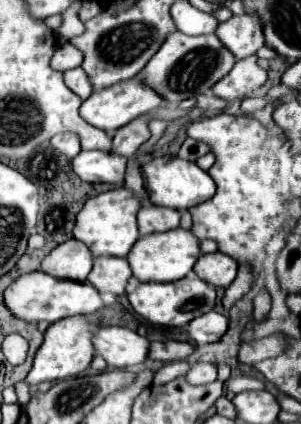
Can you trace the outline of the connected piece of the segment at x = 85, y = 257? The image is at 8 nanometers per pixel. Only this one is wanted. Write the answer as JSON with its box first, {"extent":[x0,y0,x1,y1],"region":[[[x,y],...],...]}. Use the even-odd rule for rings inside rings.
{"extent":[42,238,94,282],"region":[[[72,238],[64,244],[58,244],[42,260],[42,270],[56,278],[86,282],[86,276],[92,270],[92,264],[94,264],[94,256],[88,250],[88,246]]]}

